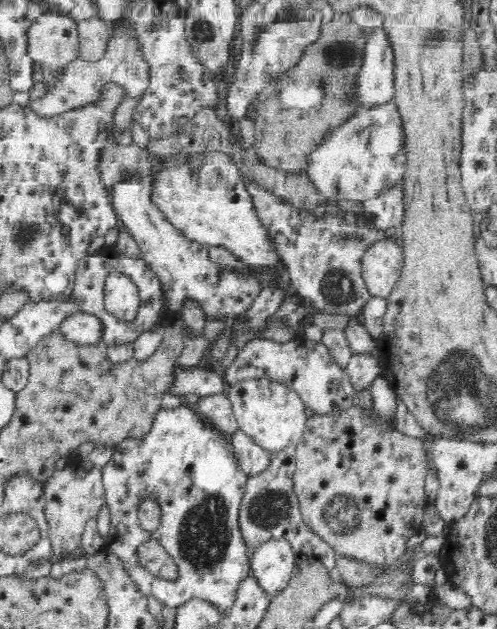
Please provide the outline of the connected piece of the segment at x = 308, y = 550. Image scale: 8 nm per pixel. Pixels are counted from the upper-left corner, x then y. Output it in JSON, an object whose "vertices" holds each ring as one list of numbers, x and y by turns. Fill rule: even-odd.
{"vertices":[[288,447,272,455,271,463,266,470,263,470,259,475,247,477,244,496,239,510,239,525,245,543,250,548,258,548,266,540,284,539,290,542,293,548,294,555,297,558,296,567,300,566,304,560,322,560,322,563,327,566,328,570,334,571,338,553,319,533,315,533,312,528,308,528,301,515,299,500,293,489,292,480,297,463,295,459,295,448]]}

